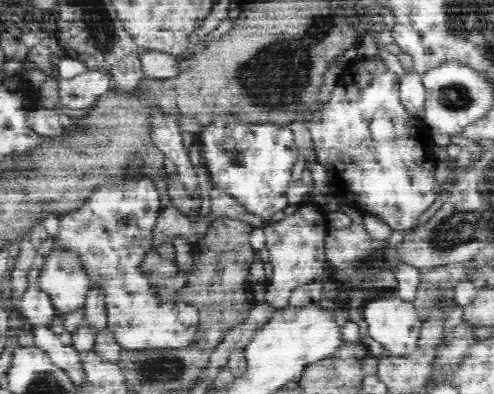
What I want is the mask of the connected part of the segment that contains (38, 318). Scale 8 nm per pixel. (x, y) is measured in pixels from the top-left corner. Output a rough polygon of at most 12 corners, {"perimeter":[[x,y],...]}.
{"perimeter":[[29,284],[19,312],[33,325],[50,325],[57,315],[51,298]]}

